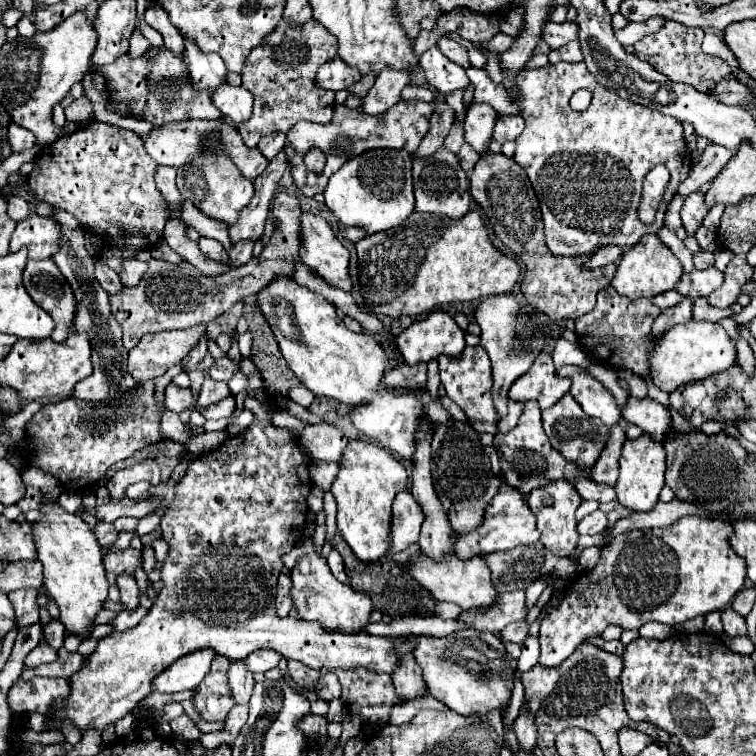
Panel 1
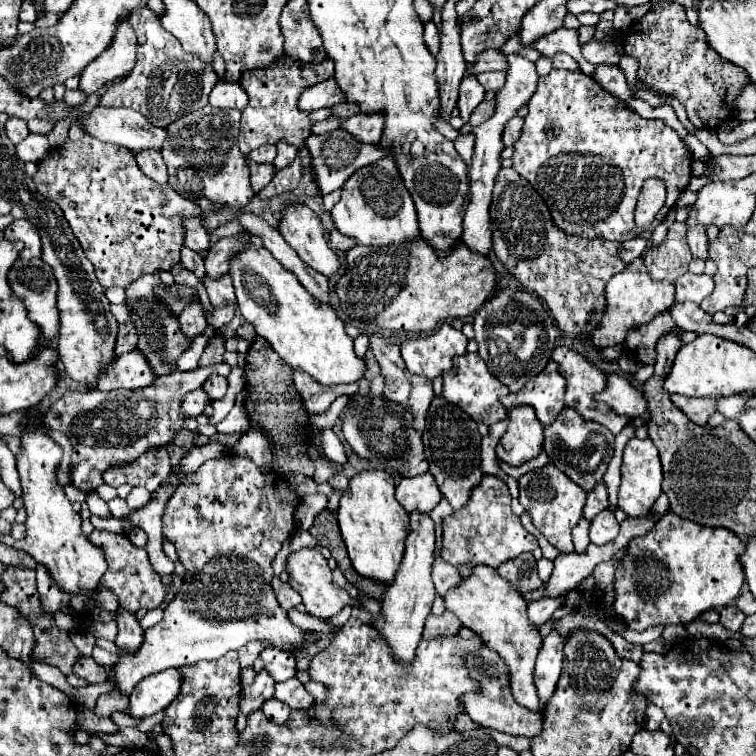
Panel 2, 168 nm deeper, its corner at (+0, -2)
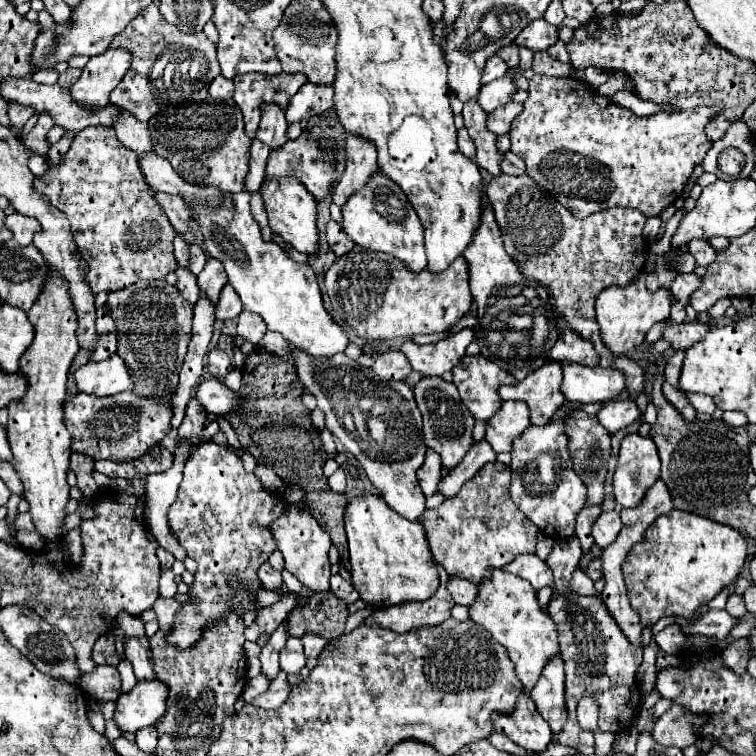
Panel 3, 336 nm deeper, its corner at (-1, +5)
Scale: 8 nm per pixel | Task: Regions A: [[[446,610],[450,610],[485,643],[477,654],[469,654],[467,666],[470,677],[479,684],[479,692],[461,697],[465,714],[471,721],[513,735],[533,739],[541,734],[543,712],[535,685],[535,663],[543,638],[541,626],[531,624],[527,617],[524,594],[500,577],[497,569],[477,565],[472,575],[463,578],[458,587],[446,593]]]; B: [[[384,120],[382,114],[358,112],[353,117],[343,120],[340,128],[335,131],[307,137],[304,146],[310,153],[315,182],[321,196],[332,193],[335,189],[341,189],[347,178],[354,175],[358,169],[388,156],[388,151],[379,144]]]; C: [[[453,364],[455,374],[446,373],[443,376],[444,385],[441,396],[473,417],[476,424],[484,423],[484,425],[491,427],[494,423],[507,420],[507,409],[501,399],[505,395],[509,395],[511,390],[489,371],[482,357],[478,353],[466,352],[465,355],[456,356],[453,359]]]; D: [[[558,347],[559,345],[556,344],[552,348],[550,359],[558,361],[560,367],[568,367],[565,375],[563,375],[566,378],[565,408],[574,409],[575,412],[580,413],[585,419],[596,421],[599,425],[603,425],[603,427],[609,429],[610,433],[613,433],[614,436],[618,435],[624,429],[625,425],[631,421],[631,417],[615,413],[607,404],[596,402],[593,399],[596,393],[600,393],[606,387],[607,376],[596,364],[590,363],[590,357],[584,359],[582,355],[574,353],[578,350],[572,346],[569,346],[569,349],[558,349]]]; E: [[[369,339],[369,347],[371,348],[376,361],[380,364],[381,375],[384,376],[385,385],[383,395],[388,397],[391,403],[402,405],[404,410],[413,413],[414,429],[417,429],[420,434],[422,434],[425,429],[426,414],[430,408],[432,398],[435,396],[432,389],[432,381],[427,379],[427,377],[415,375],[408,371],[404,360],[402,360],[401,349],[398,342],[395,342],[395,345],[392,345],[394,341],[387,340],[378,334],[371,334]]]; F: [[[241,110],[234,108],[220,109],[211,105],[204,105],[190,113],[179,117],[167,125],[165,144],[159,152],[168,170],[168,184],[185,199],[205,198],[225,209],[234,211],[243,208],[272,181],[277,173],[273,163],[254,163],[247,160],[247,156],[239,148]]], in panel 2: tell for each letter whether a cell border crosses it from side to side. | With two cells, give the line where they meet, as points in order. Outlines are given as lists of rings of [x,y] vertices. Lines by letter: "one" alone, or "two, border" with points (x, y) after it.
A: two, border (485, 646), (492, 649), (507, 667), (509, 686), (513, 698), (530, 709), (541, 711)
B: two, border (339, 128), (362, 142), (378, 144)
C: one
D: one
E: one
F: two, border (249, 162), (249, 180), (254, 194)

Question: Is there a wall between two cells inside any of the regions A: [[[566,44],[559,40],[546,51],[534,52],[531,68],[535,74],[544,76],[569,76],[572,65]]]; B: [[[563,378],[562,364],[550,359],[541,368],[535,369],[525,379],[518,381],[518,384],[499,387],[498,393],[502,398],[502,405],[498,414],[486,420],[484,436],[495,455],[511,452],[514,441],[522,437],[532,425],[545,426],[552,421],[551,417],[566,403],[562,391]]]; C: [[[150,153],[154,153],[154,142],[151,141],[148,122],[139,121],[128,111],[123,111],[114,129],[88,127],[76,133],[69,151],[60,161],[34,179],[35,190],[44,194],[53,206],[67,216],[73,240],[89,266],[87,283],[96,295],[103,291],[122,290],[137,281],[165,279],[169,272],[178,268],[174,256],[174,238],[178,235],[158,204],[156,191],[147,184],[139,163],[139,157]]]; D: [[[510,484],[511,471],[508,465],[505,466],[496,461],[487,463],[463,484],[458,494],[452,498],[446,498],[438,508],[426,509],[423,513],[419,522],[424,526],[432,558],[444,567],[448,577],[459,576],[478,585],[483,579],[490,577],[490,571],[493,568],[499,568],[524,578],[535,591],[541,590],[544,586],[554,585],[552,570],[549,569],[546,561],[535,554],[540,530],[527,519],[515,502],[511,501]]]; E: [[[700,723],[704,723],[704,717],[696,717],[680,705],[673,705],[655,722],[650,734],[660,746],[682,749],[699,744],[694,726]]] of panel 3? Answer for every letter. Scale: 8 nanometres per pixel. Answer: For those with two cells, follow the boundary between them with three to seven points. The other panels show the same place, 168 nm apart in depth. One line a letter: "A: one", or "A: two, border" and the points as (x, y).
A: two, border (545, 51), (556, 59), (569, 64)
B: two, border (502, 401), (507, 399), (524, 401), (528, 406), (530, 422), (532, 424)
C: two, border (114, 129), (115, 136), (138, 157)
D: two, border (534, 553), (521, 553), (502, 569)
E: one

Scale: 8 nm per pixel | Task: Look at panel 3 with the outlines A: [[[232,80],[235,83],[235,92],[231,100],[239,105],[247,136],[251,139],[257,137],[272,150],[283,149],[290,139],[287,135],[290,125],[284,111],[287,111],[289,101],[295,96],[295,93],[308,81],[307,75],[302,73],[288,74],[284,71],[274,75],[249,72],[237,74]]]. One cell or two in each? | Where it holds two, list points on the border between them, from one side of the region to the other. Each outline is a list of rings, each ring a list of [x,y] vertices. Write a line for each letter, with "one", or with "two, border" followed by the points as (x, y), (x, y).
A: two, border (283, 111), (275, 104), (266, 102), (261, 107), (261, 117), (256, 136)

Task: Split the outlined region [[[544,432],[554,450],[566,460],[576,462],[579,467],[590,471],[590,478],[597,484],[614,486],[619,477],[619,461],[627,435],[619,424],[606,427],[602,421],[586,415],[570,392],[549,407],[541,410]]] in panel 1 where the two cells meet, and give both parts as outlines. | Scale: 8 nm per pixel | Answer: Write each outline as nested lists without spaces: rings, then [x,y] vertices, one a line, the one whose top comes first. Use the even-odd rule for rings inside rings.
[[[566,392],[554,406],[541,410],[541,418],[544,432],[554,450],[559,451],[566,460],[576,462],[579,467],[590,471],[606,446],[609,427],[599,419],[586,415],[570,392]]]
[[[619,424],[609,428],[609,439],[607,439],[606,446],[590,470],[590,478],[595,483],[615,485],[619,477],[619,461],[626,438],[627,435]]]

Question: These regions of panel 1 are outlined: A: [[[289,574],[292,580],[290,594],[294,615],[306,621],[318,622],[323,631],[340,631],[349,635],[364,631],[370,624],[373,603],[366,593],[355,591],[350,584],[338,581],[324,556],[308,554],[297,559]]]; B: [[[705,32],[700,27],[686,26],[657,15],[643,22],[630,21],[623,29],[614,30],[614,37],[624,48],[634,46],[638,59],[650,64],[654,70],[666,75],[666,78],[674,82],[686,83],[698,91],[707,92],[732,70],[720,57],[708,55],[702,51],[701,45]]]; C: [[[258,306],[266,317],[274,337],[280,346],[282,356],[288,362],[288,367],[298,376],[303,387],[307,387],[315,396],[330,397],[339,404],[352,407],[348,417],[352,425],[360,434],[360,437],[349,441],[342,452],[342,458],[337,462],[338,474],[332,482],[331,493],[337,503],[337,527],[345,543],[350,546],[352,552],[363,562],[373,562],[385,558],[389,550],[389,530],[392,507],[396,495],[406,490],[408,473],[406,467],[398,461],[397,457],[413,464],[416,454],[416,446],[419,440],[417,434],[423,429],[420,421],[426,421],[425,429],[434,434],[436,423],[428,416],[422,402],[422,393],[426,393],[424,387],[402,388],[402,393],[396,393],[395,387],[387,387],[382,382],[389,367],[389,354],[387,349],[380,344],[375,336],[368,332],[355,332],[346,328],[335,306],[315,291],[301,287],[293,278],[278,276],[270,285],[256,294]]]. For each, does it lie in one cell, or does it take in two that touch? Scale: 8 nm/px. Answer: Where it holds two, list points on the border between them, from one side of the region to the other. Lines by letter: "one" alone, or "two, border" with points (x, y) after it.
A: one
B: two, border (666, 20), (658, 30), (646, 34), (633, 45)
C: two, border (360, 437), (363, 436), (374, 441), (396, 457)

